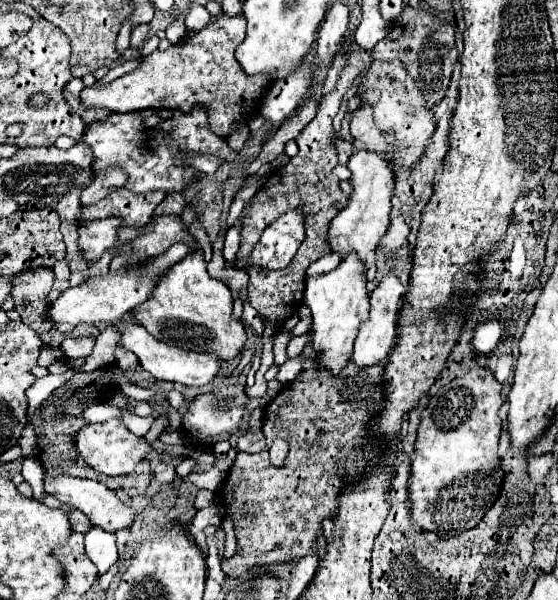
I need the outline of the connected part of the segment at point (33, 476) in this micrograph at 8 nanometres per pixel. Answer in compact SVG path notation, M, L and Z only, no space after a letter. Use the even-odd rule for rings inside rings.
M25 458L22 462L22 476L30 484L33 490L33 497L40 500L43 497L43 468L37 459Z

